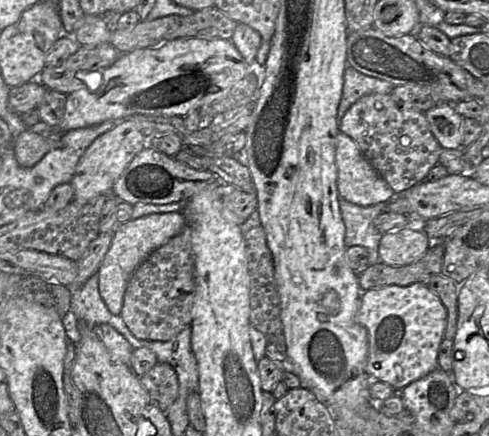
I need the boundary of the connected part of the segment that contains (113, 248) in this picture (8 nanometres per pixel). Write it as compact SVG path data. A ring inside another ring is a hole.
M182 212L149 214L116 225L112 243L96 272L100 296L111 313L121 313L124 294L134 270L155 249L179 234L184 227L185 217Z

